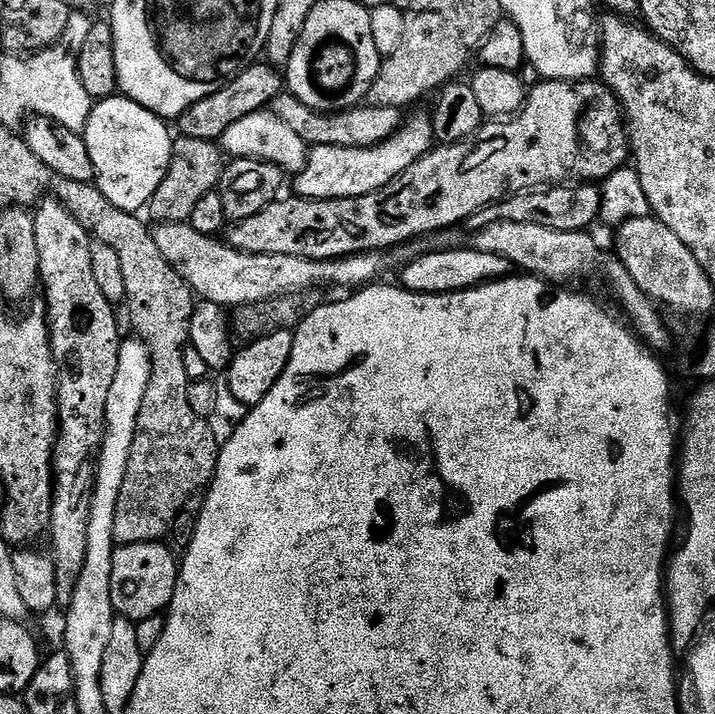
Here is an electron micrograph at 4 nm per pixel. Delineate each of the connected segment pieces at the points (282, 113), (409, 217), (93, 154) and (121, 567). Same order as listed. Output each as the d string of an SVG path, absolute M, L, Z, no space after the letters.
M281 94L276 97L270 105L270 111L278 118L282 118L282 122L286 122L290 126L290 130L294 130L294 134L298 134L298 138L302 138L309 146L325 144L326 146L342 146L343 148L369 148L389 140L395 132L400 131L406 119L405 113L394 106L347 108L339 114L315 112L310 110L310 106L302 106L302 102L298 102L298 98L294 98L291 94Z
M599 79L545 80L527 93L524 107L503 122L488 122L469 145L445 144L433 147L410 170L376 192L341 200L302 200L277 198L254 218L239 221L227 233L227 243L250 254L290 254L307 260L338 260L358 252L389 250L415 236L431 237L437 232L463 225L478 210L498 204L513 195L539 190L549 184L603 182L630 160L630 141L620 102Z
M123 94L108 96L97 101L90 110L90 120L86 122L82 133L86 142L86 150L90 150L90 162L95 168L95 183L102 190L102 194L120 210L133 214L143 211L153 197L154 191L162 184L162 179L169 169L170 158L173 156L173 133L163 117L156 116L146 110L140 103L136 103Z
M167 543L125 544L117 547L110 578L110 598L114 610L123 619L133 622L161 615L172 602L177 575L178 557Z

